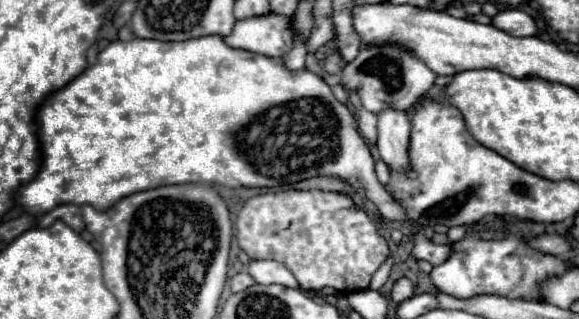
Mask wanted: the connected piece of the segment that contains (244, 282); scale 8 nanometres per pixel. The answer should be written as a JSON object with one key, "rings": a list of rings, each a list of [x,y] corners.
{"rings":[[[239,272],[239,274],[235,274],[235,276],[231,278],[231,290],[233,290],[233,292],[247,290],[247,288],[253,286],[253,284],[255,284],[255,280],[253,280],[247,272]]]}

